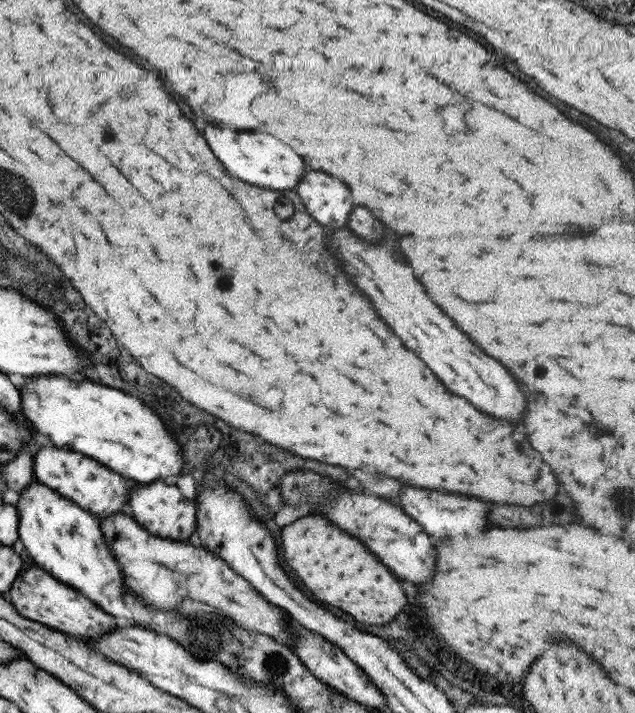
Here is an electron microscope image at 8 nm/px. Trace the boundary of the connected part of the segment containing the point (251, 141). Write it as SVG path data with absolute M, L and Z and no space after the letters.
M205 126L203 128L203 138L209 146L209 150L213 152L213 156L223 164L223 168L249 184L255 186L263 186L263 188L282 191L289 190L297 184L299 176L301 176L301 160L295 152L291 152L291 148L287 148L285 144L281 144L279 140L275 140L269 134L261 134L261 132L247 132L247 130L227 130L227 128L215 128L215 126Z

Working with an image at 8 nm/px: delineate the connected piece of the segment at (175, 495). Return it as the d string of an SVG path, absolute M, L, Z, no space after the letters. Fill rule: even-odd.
M161 480L147 484L131 482L125 500L128 514L152 536L184 542L197 526L194 501L182 496L175 485L165 485Z

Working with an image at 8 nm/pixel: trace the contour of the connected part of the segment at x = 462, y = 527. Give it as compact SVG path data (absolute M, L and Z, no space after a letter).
M403 488L397 496L397 506L411 516L425 534L441 536L447 538L449 534L475 534L475 530L487 526L485 522L485 512L489 504L483 504L479 500L471 500L465 496L451 496L451 494L441 494L441 492L431 492L423 488Z

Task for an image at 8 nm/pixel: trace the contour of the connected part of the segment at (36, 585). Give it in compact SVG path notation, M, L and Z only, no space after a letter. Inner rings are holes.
M33 563L23 567L17 573L17 577L11 583L11 587L4 597L10 604L13 604L13 608L19 616L76 638L99 637L101 633L111 631L111 629L121 625L120 621L105 614L101 608L95 606L85 596L81 596L77 590L59 582Z

